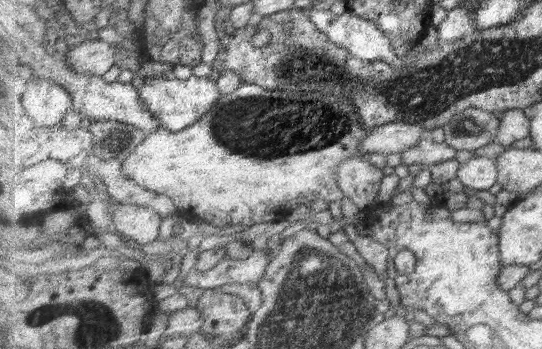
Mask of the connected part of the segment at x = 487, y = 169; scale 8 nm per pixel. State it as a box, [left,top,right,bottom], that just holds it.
[457,156,498,191]

